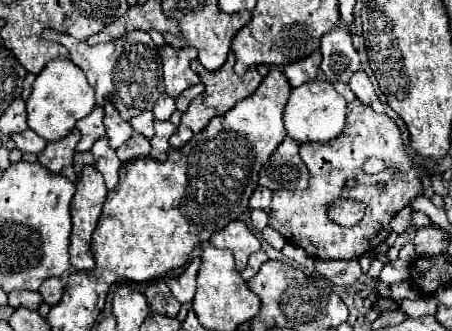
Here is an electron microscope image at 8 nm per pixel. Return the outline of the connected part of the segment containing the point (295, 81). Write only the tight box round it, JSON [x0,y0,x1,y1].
[282,51,320,87]

